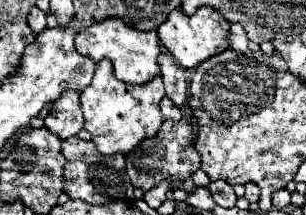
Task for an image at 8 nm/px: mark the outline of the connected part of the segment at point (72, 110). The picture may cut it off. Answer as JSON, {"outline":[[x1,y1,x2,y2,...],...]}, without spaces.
{"outline":[[66,91,58,101,54,101,50,115,44,119,46,129,50,133,58,135,62,141,68,137,74,137,82,125,82,107,80,107,80,93,78,91]]}

